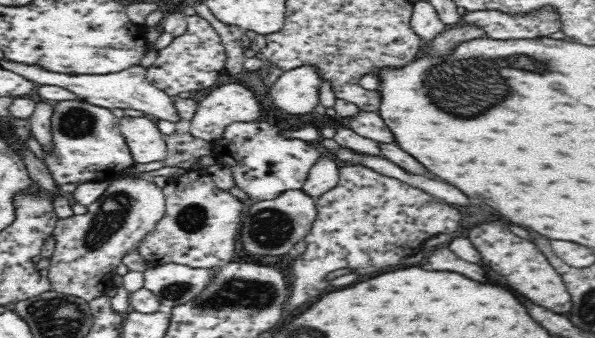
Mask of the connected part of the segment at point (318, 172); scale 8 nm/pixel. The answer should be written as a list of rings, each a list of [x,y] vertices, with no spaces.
[[[320,155],[320,158],[309,170],[309,175],[303,184],[303,191],[312,198],[326,194],[336,188],[339,181],[339,167],[330,158]]]

